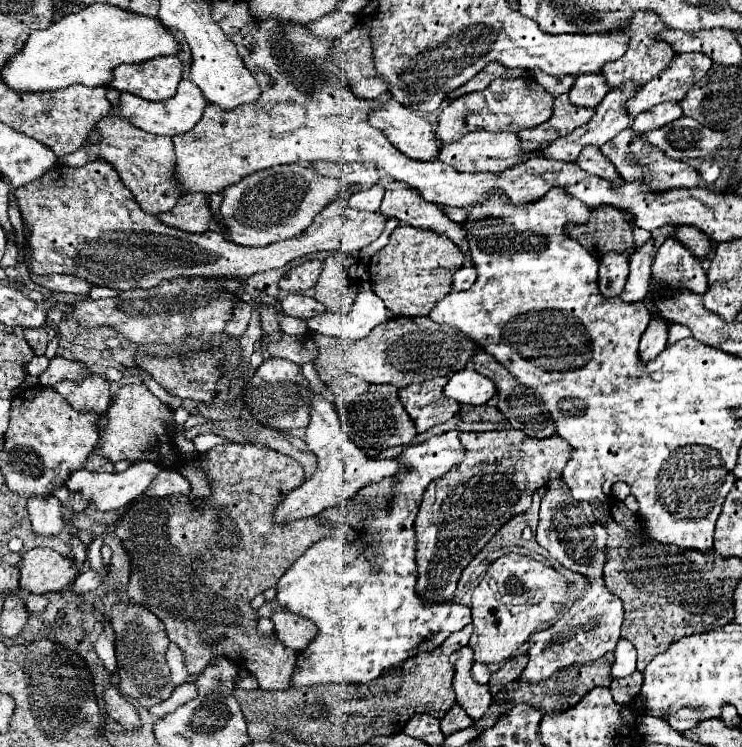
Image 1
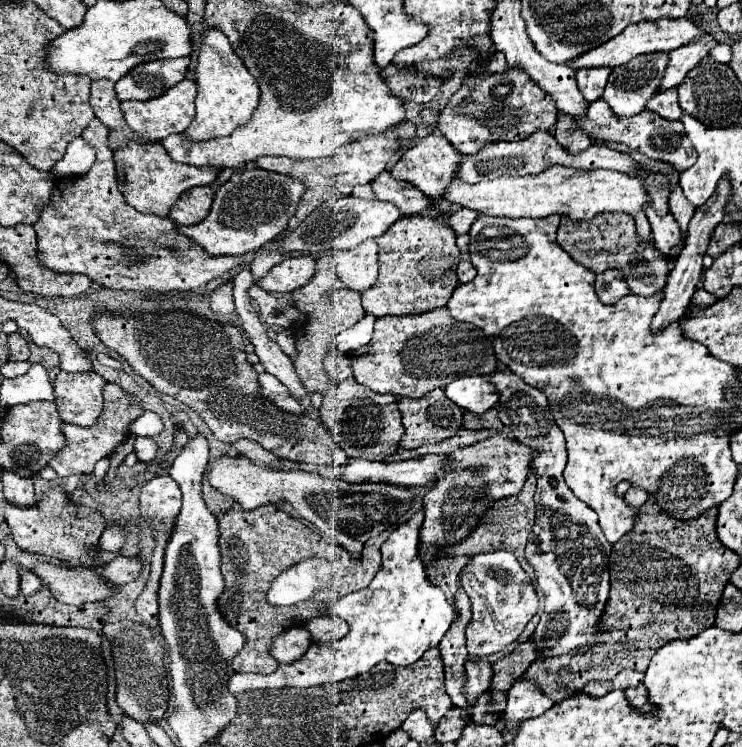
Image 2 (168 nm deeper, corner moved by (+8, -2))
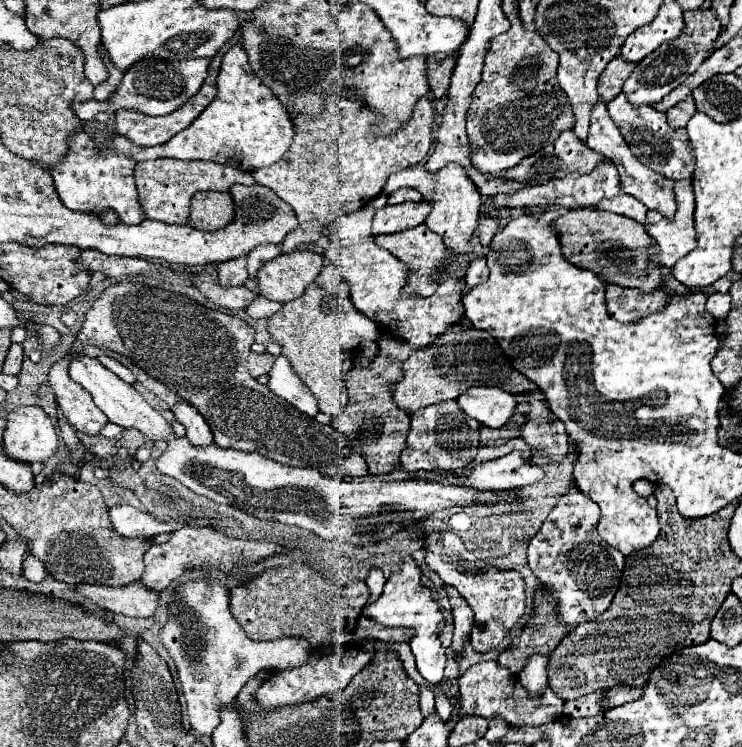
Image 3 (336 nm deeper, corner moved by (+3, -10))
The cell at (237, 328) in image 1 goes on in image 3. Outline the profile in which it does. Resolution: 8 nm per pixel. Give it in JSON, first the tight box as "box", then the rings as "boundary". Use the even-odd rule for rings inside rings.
{"box":[218,255,248,285],"boundary":[[[246,255],[240,259],[230,259],[226,263],[218,263],[218,277],[222,285],[244,285],[248,279],[246,271]]]}

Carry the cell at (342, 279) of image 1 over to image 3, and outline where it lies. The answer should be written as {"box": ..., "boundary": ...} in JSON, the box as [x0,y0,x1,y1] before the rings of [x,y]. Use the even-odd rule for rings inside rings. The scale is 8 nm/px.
{"box":[268,265,380,417],"boundary":[[[326,265],[306,287],[300,299],[284,303],[284,307],[268,319],[268,333],[272,335],[272,341],[282,345],[282,355],[290,359],[296,375],[314,393],[320,411],[332,417],[340,415],[348,403],[348,393],[342,379],[344,359],[356,351],[362,341],[380,339],[376,323],[352,305],[348,283],[342,279],[336,265]]]}

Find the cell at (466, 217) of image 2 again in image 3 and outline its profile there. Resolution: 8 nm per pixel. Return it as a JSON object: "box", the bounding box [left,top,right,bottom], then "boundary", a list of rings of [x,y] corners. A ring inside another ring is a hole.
{"box":[476,217,498,247],"boundary":[[[480,217],[480,225],[478,225],[476,235],[484,247],[490,245],[496,231],[498,231],[498,221],[494,217]]]}

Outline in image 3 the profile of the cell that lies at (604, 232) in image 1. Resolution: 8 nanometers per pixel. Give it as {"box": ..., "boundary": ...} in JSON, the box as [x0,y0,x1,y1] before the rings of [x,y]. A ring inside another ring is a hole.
{"box":[552,209,662,291],"boundary":[[[568,209],[562,211],[562,215],[552,225],[558,233],[562,255],[572,265],[596,273],[604,283],[636,287],[642,291],[660,287],[662,273],[660,267],[654,265],[648,257],[652,239],[642,223],[618,213],[606,213],[598,209]]]}

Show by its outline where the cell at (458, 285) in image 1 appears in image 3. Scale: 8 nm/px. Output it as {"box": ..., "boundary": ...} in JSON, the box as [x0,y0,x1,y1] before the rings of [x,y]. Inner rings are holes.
{"box":[466,257,488,289],"boundary":[[[480,257],[480,259],[474,259],[466,271],[466,285],[472,289],[480,283],[484,283],[488,279],[488,267],[486,267],[486,259]]]}

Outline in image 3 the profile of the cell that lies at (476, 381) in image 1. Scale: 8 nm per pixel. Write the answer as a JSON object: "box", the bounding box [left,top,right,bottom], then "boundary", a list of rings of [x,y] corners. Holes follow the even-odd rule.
{"box":[458,387,514,427],"boundary":[[[472,387],[458,397],[460,409],[480,421],[486,427],[504,427],[514,413],[514,395],[502,391],[500,387]]]}

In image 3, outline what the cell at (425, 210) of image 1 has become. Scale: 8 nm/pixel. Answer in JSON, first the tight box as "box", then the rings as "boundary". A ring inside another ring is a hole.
{"box":[388,187,422,205],"boundary":[[[400,187],[400,189],[396,189],[394,193],[388,195],[388,205],[396,205],[396,203],[402,203],[402,201],[418,201],[418,199],[422,199],[422,195],[416,189]]]}

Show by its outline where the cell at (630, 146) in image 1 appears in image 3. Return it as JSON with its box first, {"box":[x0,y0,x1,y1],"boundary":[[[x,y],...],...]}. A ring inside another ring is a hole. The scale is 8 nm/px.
{"box":[502,131,600,183],"boundary":[[[566,131],[550,147],[530,155],[518,167],[502,173],[506,179],[522,179],[526,183],[546,183],[550,179],[560,179],[568,173],[590,173],[600,155],[594,155],[586,143],[582,143],[572,131]]]}

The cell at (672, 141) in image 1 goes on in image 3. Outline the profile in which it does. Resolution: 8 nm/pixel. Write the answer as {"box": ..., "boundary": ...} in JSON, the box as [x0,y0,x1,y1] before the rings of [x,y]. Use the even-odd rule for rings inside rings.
{"box":[608,93,694,181],"boundary":[[[620,93],[614,101],[608,103],[610,117],[622,131],[622,137],[630,145],[632,153],[652,171],[666,175],[672,181],[678,179],[692,179],[694,173],[694,149],[686,135],[686,129],[672,129],[666,123],[666,115],[660,111],[654,111],[650,105],[632,105],[624,93]]]}

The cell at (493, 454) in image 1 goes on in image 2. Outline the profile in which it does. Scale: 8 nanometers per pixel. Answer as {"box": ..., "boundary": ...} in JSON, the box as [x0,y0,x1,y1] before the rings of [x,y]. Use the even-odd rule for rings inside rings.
{"box":[419,435,537,571],"boundary":[[[493,435],[469,447],[459,447],[447,455],[443,471],[423,497],[425,521],[419,535],[419,559],[427,571],[433,569],[433,563],[441,553],[447,553],[477,529],[485,511],[495,501],[521,493],[535,455],[537,451],[533,447],[503,435]]]}

